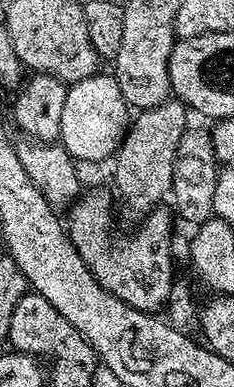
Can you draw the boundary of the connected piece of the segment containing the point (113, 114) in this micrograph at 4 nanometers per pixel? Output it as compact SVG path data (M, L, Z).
M96 73L68 86L65 105L61 109L58 142L70 153L72 159L80 164L99 163L107 158L110 160L118 152L128 126L129 108L123 100L114 74Z

